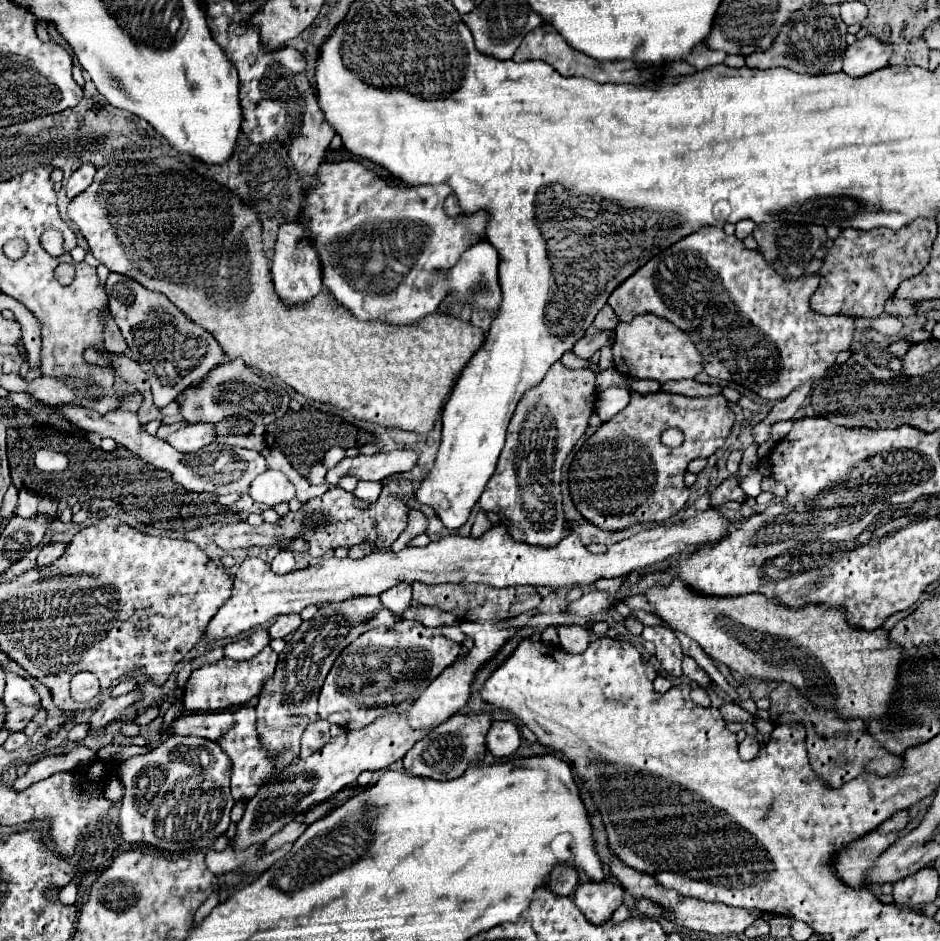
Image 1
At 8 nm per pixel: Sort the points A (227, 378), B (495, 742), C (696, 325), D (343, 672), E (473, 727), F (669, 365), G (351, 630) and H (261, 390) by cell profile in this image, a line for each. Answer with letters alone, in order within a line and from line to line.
A H
B
C
D
E
F
G

